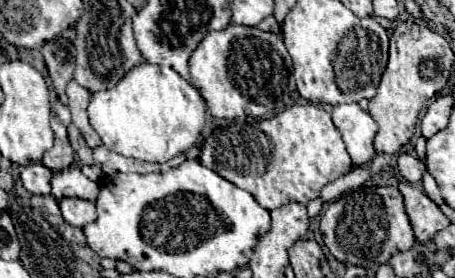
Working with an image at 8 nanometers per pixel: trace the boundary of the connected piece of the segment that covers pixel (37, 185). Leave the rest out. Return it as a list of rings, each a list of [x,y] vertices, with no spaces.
[[[29,164],[19,174],[23,188],[31,194],[49,194],[51,176],[53,176],[53,172],[49,168],[45,168],[43,164]]]

